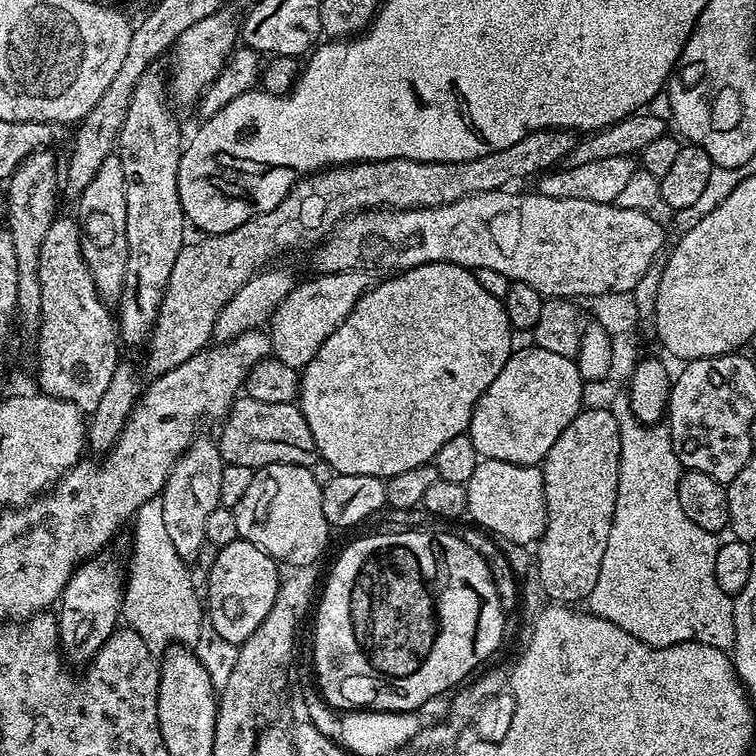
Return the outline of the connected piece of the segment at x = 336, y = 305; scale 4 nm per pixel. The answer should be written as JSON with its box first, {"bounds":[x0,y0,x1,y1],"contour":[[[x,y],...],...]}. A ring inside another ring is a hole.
{"bounds":[270,272,370,370],"contour":[[[324,272],[305,284],[297,283],[281,304],[276,307],[270,321],[272,337],[272,356],[281,360],[286,366],[294,366],[303,370],[318,354],[322,342],[338,330],[338,326],[354,310],[358,298],[370,287],[369,273]]]}

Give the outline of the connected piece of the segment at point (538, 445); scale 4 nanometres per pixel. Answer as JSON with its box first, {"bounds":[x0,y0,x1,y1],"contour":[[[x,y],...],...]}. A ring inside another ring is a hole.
{"bounds":[467,346,586,465],"contour":[[[529,346],[513,351],[512,357],[498,370],[498,378],[486,386],[486,390],[476,400],[472,417],[468,423],[467,435],[474,442],[474,450],[485,460],[514,462],[515,464],[539,465],[544,456],[558,442],[558,434],[570,426],[570,422],[582,410],[583,386],[586,381],[580,376],[577,361],[570,356],[554,354]]]}

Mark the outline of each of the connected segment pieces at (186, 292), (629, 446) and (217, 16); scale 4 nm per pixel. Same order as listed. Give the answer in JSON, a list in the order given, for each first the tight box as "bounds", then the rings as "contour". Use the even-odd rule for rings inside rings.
[{"bounds":[144,128,578,378],"contour":[[[543,128],[537,132],[528,132],[520,137],[514,146],[506,146],[506,150],[494,150],[485,156],[462,162],[418,162],[398,158],[397,160],[374,160],[359,164],[329,166],[321,171],[305,175],[297,179],[294,187],[274,206],[274,210],[258,214],[250,218],[242,226],[217,236],[205,235],[204,240],[197,244],[185,243],[184,248],[174,261],[170,270],[170,282],[166,286],[166,294],[162,298],[162,306],[158,310],[156,326],[146,341],[148,357],[144,360],[144,368],[149,377],[155,378],[174,370],[174,366],[182,366],[186,358],[194,358],[203,348],[209,347],[213,339],[212,331],[218,322],[218,314],[234,298],[240,287],[263,269],[275,256],[288,252],[291,248],[300,248],[303,244],[316,246],[325,238],[332,235],[341,220],[361,210],[399,210],[402,208],[433,208],[443,204],[453,204],[470,194],[483,192],[499,192],[507,189],[515,180],[524,180],[527,176],[533,178],[553,169],[570,151],[574,150],[578,141],[577,133],[562,128]]]},{"bounds":[586,406,736,650],"contour":[[[624,406],[624,409],[622,410],[619,409],[618,419],[620,422],[620,441],[622,442],[620,465],[618,466],[618,502],[614,506],[614,522],[610,526],[610,538],[606,542],[606,554],[602,554],[602,570],[598,570],[598,583],[594,586],[594,590],[590,590],[590,594],[586,601],[587,607],[590,609],[592,615],[601,616],[606,622],[614,622],[614,626],[622,626],[622,630],[626,630],[626,634],[634,634],[634,638],[646,642],[651,648],[665,648],[666,646],[674,646],[675,644],[681,644],[682,642],[697,640],[700,644],[705,644],[706,646],[714,646],[715,648],[723,648],[725,650],[731,649],[736,643],[734,610],[732,609],[733,597],[727,596],[722,590],[722,586],[718,586],[718,578],[714,578],[714,558],[718,558],[718,550],[720,549],[721,541],[718,539],[717,533],[702,530],[702,526],[694,526],[694,522],[690,522],[690,518],[686,518],[686,513],[683,512],[682,506],[678,503],[678,482],[680,481],[682,469],[678,462],[678,458],[674,454],[674,446],[672,445],[672,438],[668,434],[668,429],[664,426],[649,426],[641,424],[640,421],[636,419],[636,415],[632,413],[631,407],[628,406]]]},{"bounds":[170,10,238,106],"contour":[[[228,10],[214,12],[202,18],[200,22],[194,22],[187,28],[184,33],[176,39],[176,43],[172,45],[171,55],[176,55],[176,69],[170,75],[170,92],[173,97],[176,96],[184,104],[189,106],[195,105],[199,101],[200,95],[204,93],[204,89],[208,87],[210,82],[214,82],[214,78],[218,78],[218,74],[222,71],[228,62],[228,57],[232,55],[238,44],[238,20],[228,13]]]}]

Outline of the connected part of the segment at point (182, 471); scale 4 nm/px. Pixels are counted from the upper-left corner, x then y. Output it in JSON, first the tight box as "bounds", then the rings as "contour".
{"bounds":[158,438,224,562],"contour":[[[197,438],[172,467],[172,473],[169,474],[164,490],[158,497],[162,502],[162,519],[166,521],[170,542],[185,562],[195,561],[196,557],[201,555],[202,542],[206,540],[206,521],[210,519],[210,514],[214,514],[216,508],[221,507],[224,465],[219,443],[215,439]]]}

